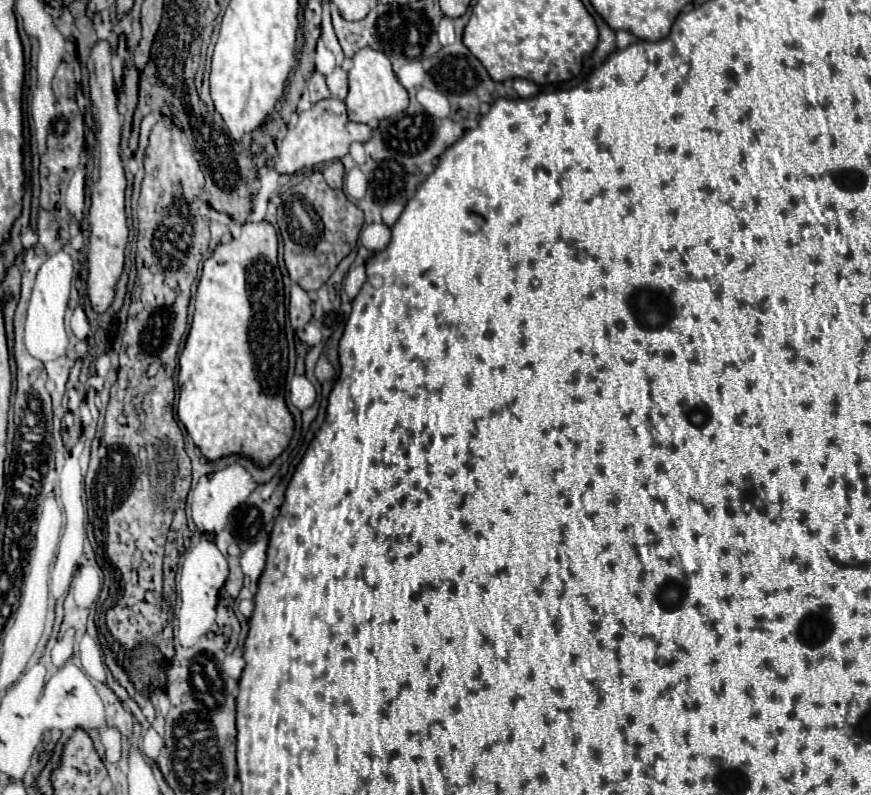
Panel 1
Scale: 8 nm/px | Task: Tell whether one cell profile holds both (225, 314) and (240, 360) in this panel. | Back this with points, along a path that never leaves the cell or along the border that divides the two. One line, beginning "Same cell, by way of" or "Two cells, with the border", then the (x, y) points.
Same cell, by way of (239, 335)

